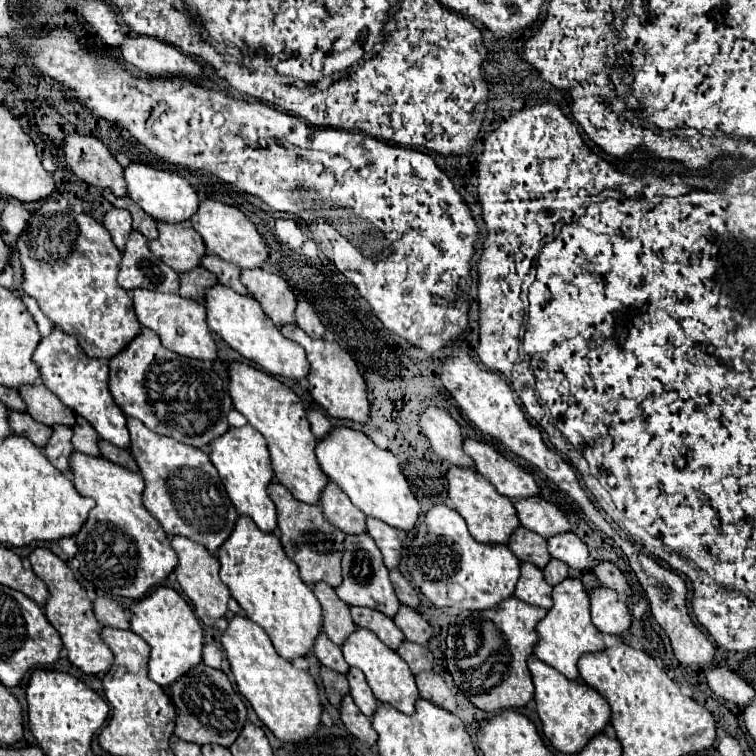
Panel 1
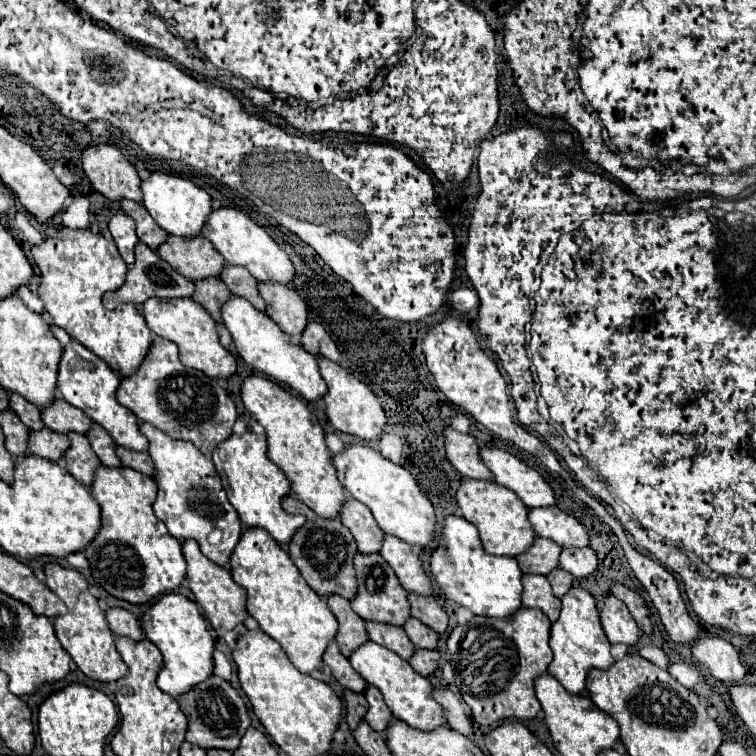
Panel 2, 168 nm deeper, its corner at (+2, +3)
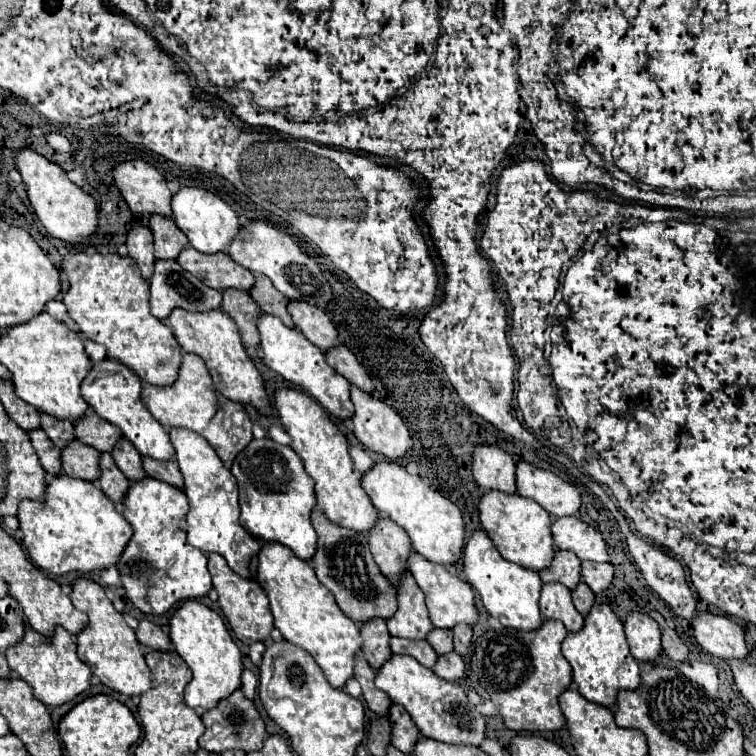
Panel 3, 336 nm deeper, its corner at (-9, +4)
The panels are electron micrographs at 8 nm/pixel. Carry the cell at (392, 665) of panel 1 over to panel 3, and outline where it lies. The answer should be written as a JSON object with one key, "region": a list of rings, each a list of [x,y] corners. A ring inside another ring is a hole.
{"region":[[[391,655],[377,671],[375,687],[385,691],[393,703],[399,703],[407,709],[413,723],[419,727],[421,735],[443,743],[481,745],[485,735],[485,717],[479,713],[475,705],[469,703],[465,689],[459,683],[451,683],[437,677],[431,669],[423,667],[417,659]],[[465,705],[467,705],[467,713],[465,713]]]}

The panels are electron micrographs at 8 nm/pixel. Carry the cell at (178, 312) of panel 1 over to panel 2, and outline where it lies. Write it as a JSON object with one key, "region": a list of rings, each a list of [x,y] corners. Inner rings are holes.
{"region":[[[150,298],[142,306],[142,314],[152,332],[156,332],[158,336],[162,336],[166,340],[172,340],[180,348],[180,360],[184,366],[200,370],[206,376],[224,378],[224,380],[236,374],[236,358],[220,344],[220,338],[216,332],[216,322],[192,298],[184,298],[184,300],[182,298],[180,300]]]}

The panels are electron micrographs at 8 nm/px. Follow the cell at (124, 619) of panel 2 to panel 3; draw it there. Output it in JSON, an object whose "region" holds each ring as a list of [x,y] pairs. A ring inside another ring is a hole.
{"region":[[[139,619],[139,625],[135,629],[135,635],[137,635],[137,641],[143,645],[143,647],[149,647],[149,649],[171,649],[169,647],[169,637],[161,631],[161,627],[157,627],[155,623],[147,621],[147,619]]]}

